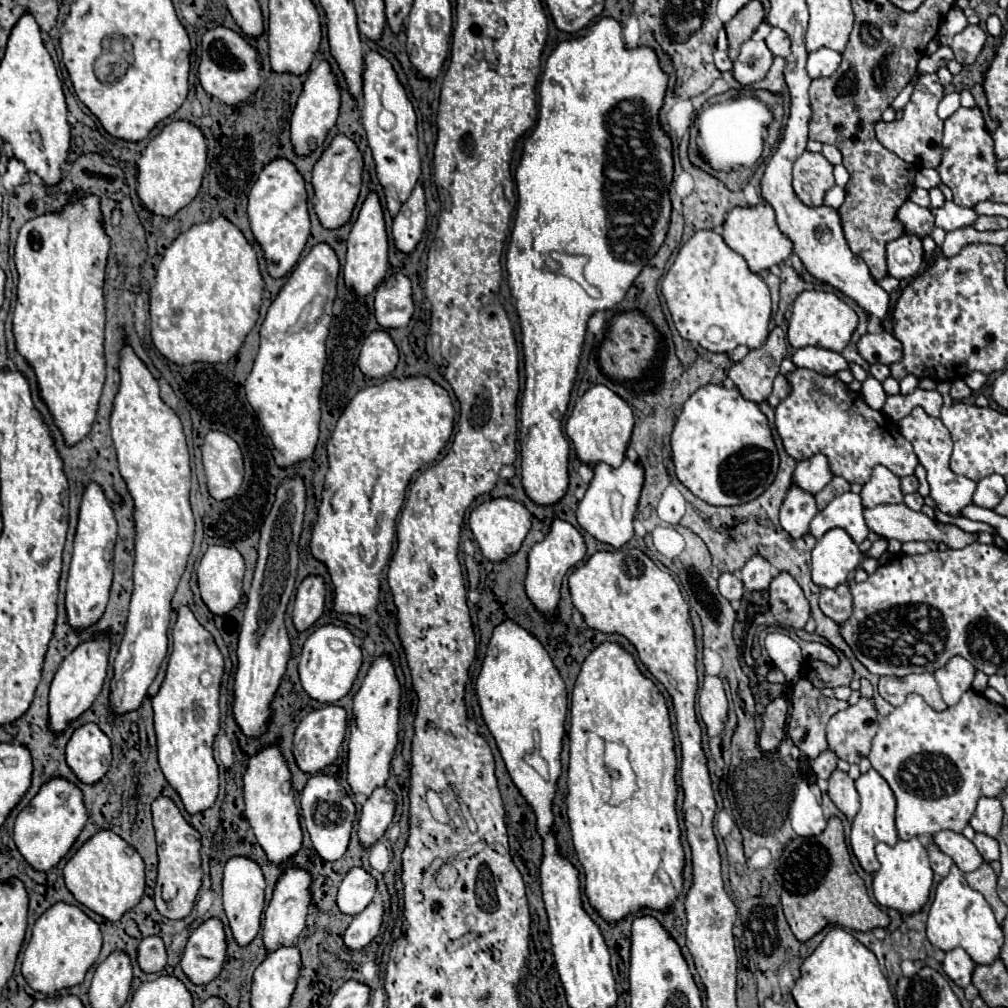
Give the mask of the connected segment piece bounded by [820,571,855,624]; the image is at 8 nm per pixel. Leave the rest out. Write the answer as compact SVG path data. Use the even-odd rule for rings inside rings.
M852 571L844 584L828 590L824 588L820 594L820 608L822 612L832 618L834 622L842 624L852 614L852 594L850 594L850 582L854 579L855 571Z

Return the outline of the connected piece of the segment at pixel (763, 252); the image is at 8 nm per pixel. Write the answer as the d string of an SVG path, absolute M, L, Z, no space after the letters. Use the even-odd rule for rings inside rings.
M762 202L758 206L746 206L746 208L736 206L734 210L730 210L730 214L726 216L726 222L724 222L722 236L724 236L724 242L734 252L738 252L748 262L748 268L756 274L762 270L768 270L776 264L782 264L792 254L792 242L790 242L790 238L786 238L786 234L780 232L780 228L776 224L774 208L768 202Z

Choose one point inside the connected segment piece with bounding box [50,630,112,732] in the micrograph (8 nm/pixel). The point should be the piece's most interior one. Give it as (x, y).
(79, 679)

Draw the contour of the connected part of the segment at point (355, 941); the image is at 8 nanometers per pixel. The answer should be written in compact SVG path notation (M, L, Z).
M370 902L350 922L346 936L344 936L344 944L352 950L358 950L358 948L364 948L366 944L370 944L382 926L382 916L384 916L384 906Z

